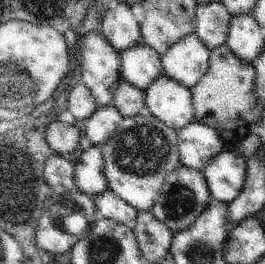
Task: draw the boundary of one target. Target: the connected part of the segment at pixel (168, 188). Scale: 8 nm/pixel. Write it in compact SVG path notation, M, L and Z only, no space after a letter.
M181 165L167 176L151 212L171 233L179 233L190 228L208 210L211 200L202 172Z

